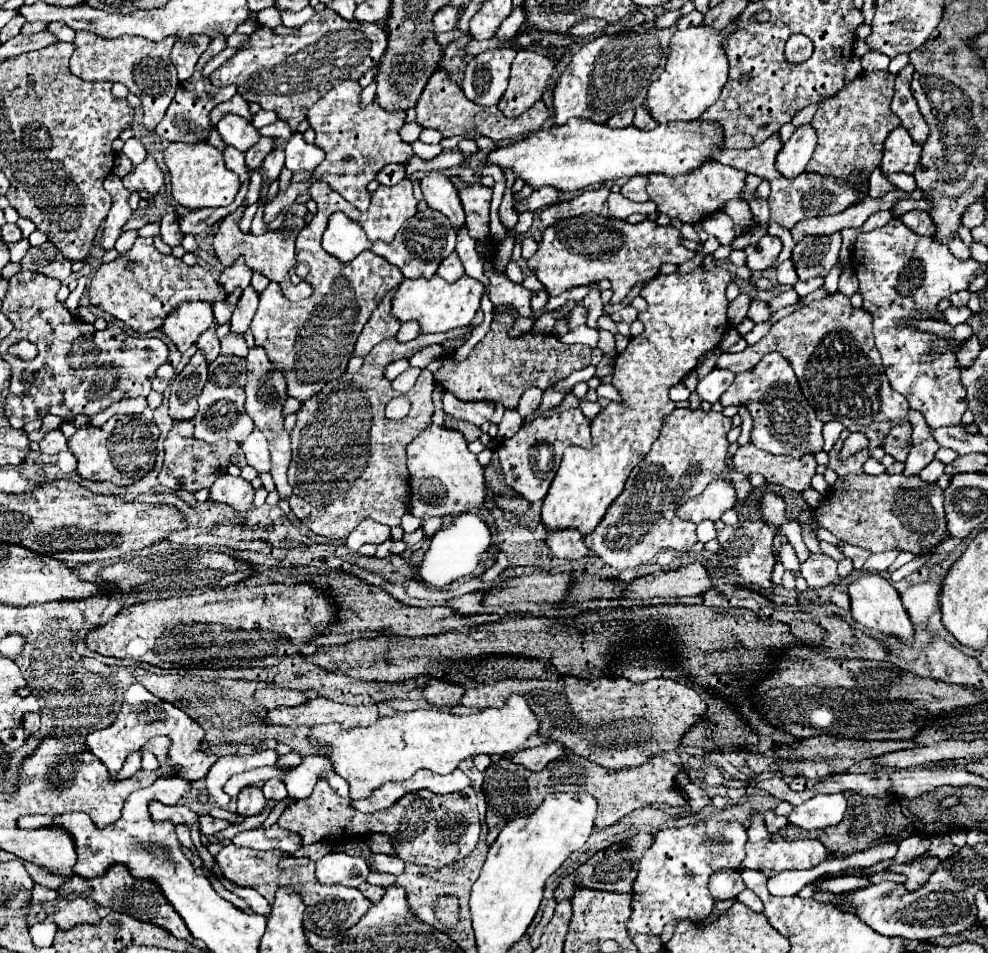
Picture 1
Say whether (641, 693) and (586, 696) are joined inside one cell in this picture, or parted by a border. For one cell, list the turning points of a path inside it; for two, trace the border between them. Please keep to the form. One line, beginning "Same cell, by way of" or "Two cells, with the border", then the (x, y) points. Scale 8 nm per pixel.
Same cell, by way of (613, 695)

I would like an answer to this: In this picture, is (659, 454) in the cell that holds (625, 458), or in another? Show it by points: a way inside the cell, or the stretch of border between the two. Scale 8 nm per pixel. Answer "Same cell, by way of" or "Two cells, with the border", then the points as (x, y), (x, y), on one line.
Two cells, with the border (607, 510), (613, 503), (613, 500), (623, 491), (627, 478), (631, 475), (631, 470), (649, 453), (653, 442), (661, 433), (665, 418), (677, 408)

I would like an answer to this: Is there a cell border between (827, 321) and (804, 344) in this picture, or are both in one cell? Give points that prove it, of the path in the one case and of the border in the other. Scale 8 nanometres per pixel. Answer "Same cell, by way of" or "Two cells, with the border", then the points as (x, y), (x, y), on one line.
Same cell, by way of (818, 330)

